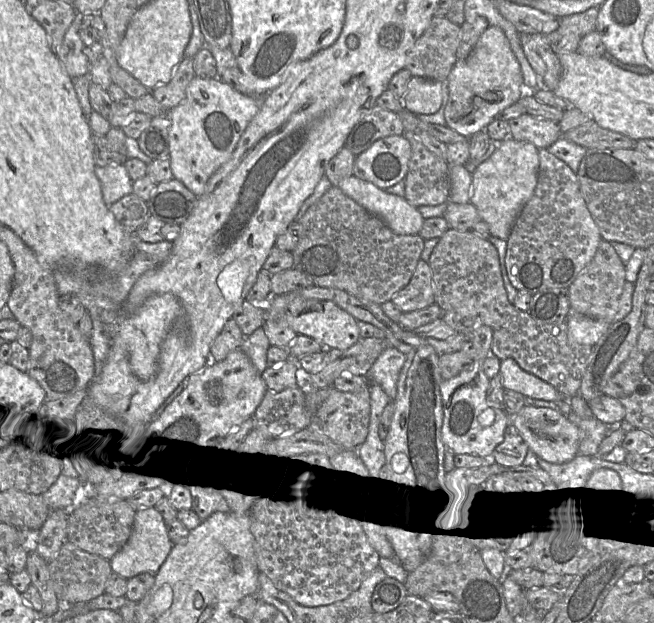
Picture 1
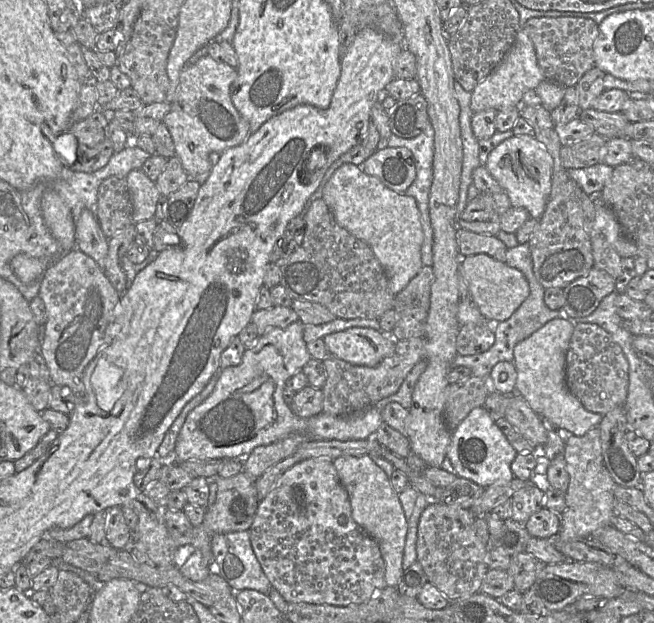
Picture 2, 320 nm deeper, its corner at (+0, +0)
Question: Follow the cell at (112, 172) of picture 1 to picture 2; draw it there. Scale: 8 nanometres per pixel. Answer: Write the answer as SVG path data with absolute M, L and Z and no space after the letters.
M141 169L130 171L125 179L133 205L133 221L137 223L154 218L161 195L156 183Z

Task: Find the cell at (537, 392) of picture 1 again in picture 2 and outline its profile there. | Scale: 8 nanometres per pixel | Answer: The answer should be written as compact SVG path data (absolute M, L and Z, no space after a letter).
M552 319L515 346L515 389L540 417L548 419L555 427L566 429L575 436L583 436L590 429L599 427L604 415L586 410L567 386L566 355L574 327L574 323L568 319Z

